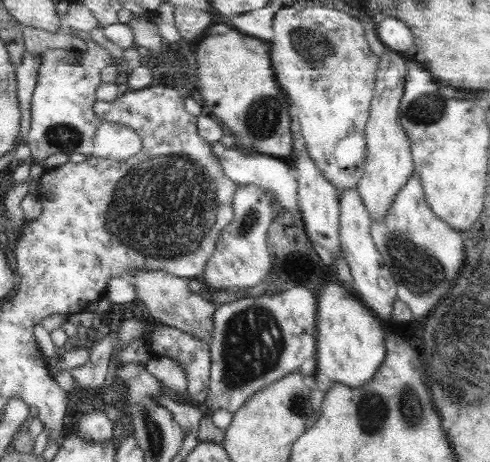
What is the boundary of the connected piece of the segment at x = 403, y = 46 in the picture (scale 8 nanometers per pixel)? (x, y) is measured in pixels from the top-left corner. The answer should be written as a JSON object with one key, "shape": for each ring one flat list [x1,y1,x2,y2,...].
{"shape":[[391,16,381,18,375,24,375,32,379,41,386,48,395,50,395,52,407,52,407,54,415,52,409,28,405,24,401,24,396,18,391,18]]}

